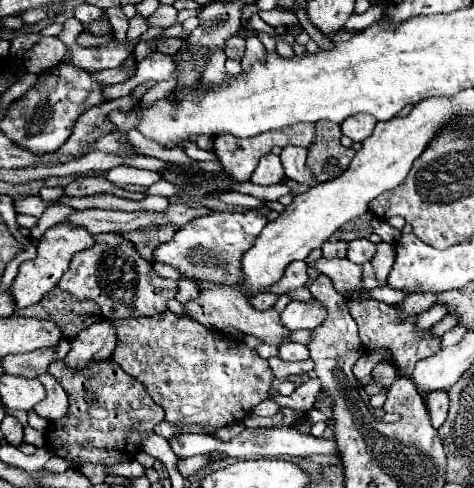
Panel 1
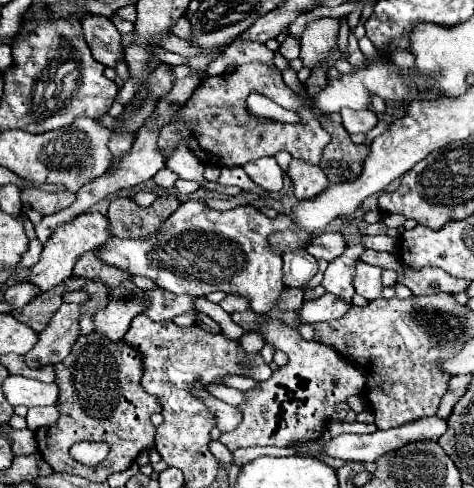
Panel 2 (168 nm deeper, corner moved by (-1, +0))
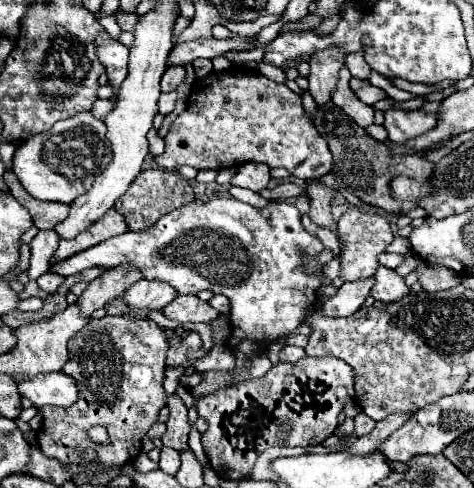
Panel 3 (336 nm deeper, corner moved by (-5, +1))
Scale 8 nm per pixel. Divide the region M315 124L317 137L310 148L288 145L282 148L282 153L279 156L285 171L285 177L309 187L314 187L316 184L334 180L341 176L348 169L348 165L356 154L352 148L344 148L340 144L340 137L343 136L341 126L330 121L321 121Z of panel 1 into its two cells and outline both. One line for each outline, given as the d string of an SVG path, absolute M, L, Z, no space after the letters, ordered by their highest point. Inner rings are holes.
M321 121L315 123L317 137L307 148L307 165L318 183L334 180L341 176L352 162L356 152L340 144L341 126L335 122Z
M288 145L282 148L279 158L285 171L285 177L298 184L314 187L319 183L314 172L308 168L307 154L307 148Z

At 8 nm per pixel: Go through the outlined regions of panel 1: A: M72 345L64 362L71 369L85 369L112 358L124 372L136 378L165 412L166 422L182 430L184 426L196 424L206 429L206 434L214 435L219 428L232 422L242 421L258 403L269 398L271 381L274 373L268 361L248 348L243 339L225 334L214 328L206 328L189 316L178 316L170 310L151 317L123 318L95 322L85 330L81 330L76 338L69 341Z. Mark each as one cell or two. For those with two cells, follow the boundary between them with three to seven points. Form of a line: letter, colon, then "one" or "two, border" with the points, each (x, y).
A: two, border (111, 321), (110, 323), (117, 335), (111, 356)

